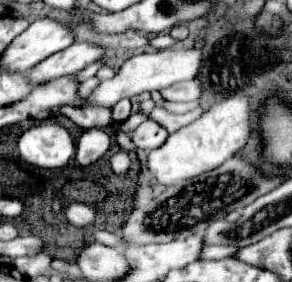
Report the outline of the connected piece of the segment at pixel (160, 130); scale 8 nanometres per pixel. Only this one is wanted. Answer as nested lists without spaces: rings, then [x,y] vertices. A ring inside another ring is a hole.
[[[146,119],[142,125],[138,125],[130,133],[130,139],[136,145],[136,149],[146,151],[146,153],[152,151],[154,147],[160,147],[166,141],[166,137],[168,137],[168,131],[162,125],[154,123],[152,119]]]

